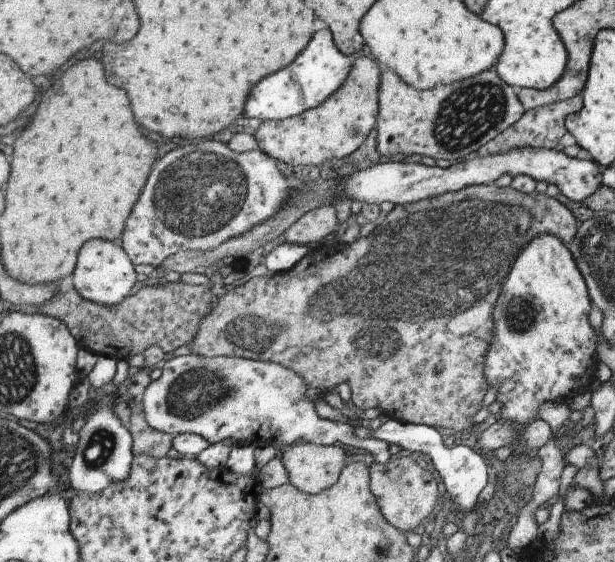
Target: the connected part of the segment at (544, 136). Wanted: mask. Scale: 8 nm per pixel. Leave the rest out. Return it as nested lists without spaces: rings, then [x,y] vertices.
[[[582,94],[575,97],[550,103],[538,108],[533,108],[525,113],[511,127],[504,129],[497,137],[488,141],[477,151],[477,156],[485,157],[505,153],[515,148],[555,148],[566,133],[565,118],[569,114],[579,113],[583,107]]]

